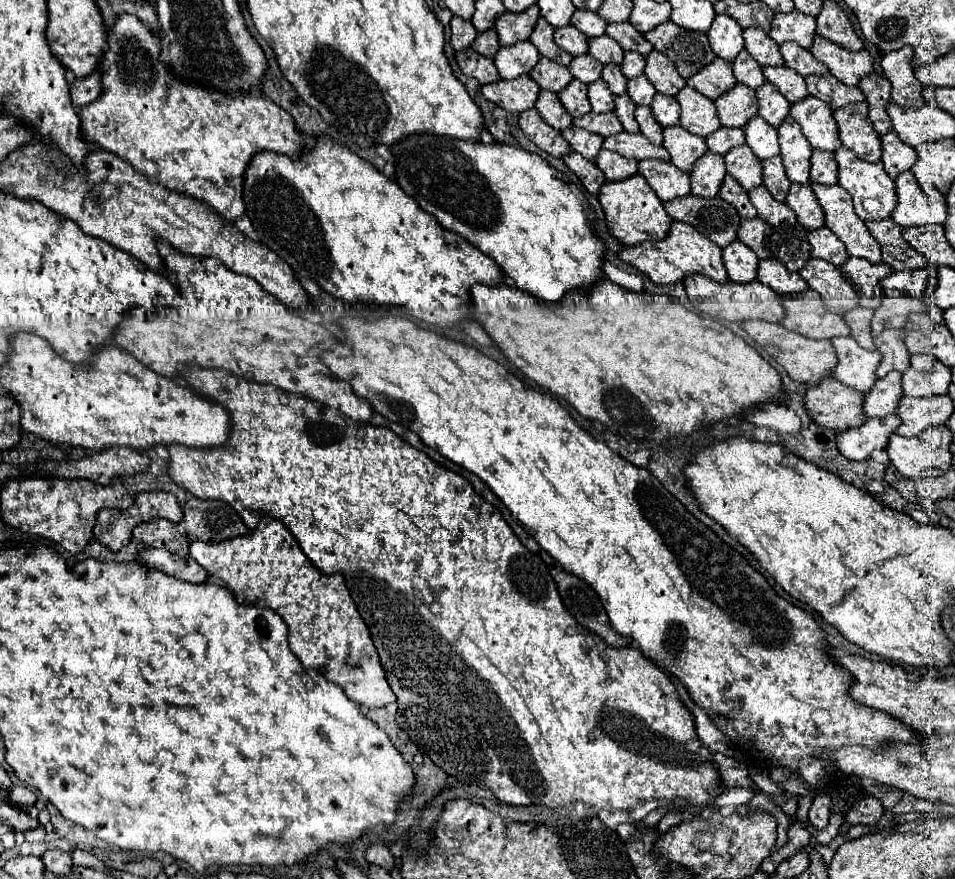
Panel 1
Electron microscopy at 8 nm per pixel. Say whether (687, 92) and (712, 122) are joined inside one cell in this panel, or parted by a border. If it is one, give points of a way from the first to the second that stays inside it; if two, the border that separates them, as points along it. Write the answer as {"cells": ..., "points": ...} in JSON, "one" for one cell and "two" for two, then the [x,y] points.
{"cells":"one","points":[[701,101],[710,123]]}

